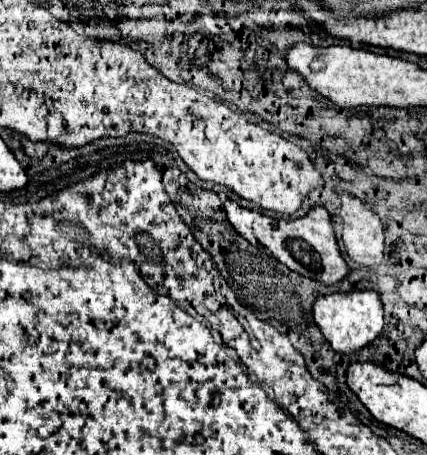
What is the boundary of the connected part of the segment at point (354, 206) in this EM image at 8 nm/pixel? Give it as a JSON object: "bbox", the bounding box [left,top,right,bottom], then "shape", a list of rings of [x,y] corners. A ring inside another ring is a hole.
{"bbox":[335,188,384,266],"shape":[[[335,188],[335,191],[341,200],[340,216],[344,222],[342,242],[344,242],[346,254],[360,266],[378,266],[384,260],[384,226],[382,226],[382,220],[362,200],[351,197],[348,192],[340,188]]]}

